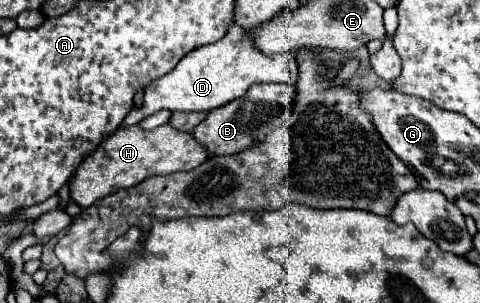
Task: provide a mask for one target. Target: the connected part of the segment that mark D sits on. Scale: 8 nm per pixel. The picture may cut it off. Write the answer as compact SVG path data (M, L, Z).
M235 22L228 26L226 36L220 42L206 44L188 52L176 68L172 68L162 78L156 78L152 84L144 88L142 106L134 106L124 118L124 126L140 124L140 120L148 118L158 110L170 112L210 112L220 108L236 98L242 98L252 82L288 82L296 84L298 64L292 54L276 54L264 56L252 46L252 40L246 30L240 30Z

